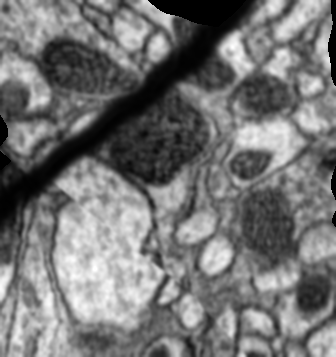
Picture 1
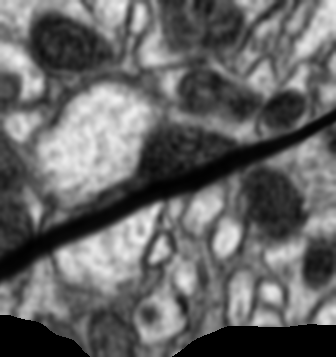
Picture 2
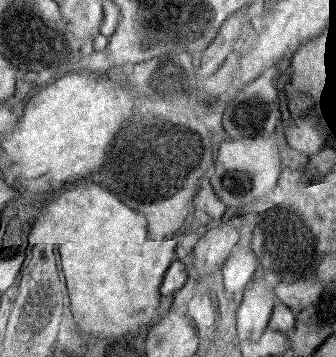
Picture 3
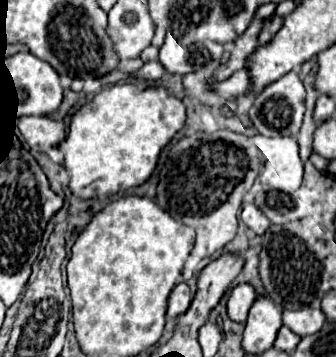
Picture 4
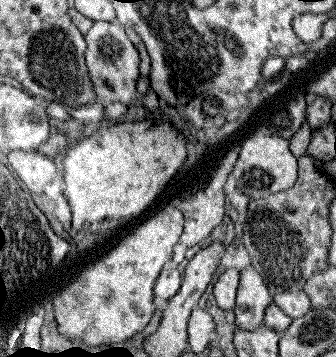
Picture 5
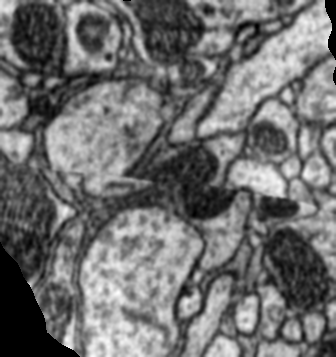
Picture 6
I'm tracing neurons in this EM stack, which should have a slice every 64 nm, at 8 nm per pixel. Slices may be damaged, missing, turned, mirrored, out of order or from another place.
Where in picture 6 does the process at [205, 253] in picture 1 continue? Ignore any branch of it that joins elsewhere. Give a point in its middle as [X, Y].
[247, 314]

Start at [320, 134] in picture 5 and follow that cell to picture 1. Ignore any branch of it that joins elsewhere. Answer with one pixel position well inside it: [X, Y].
[315, 116]

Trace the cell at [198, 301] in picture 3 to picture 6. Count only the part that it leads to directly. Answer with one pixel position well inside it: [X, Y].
[221, 356]

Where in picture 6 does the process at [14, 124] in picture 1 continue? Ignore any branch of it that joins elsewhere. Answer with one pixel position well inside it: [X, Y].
[16, 146]

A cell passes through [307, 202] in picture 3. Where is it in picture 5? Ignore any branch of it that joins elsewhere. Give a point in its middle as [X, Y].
[286, 236]

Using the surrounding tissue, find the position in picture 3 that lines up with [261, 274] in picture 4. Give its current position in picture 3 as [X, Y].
[256, 251]

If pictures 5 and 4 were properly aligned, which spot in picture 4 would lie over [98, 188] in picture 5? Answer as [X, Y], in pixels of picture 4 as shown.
[101, 151]

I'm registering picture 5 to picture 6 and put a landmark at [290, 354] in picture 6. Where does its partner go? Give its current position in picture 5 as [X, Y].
[270, 338]

